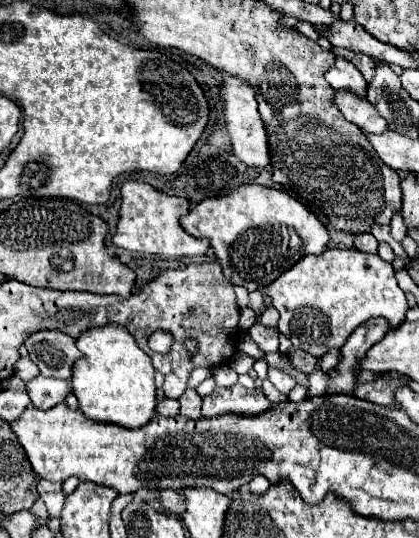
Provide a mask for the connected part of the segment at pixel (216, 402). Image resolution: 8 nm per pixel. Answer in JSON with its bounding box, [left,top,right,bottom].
[203,385,271,417]

